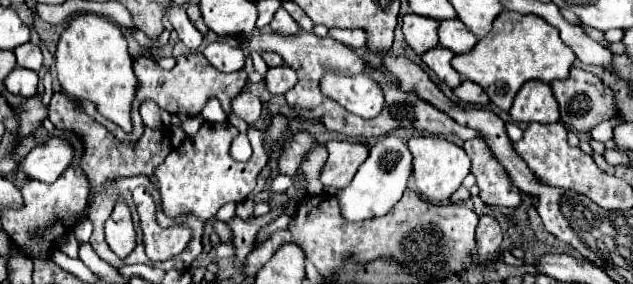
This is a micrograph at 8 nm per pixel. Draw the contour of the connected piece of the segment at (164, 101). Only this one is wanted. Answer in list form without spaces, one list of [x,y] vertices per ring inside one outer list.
[[[200,51],[188,53],[188,55],[180,55],[176,67],[170,69],[170,71],[160,69],[158,63],[152,61],[152,59],[148,59],[148,57],[140,57],[140,59],[134,61],[134,75],[136,75],[136,79],[138,79],[138,87],[136,87],[136,99],[134,99],[132,105],[134,108],[131,111],[133,125],[131,134],[126,134],[112,121],[108,121],[106,117],[102,117],[102,115],[96,111],[96,105],[92,105],[92,101],[82,101],[80,107],[82,107],[88,115],[92,115],[96,121],[104,123],[106,128],[118,140],[125,143],[136,143],[144,132],[144,124],[140,117],[139,107],[140,103],[146,101],[146,99],[156,101],[156,103],[160,105],[160,109],[164,109],[164,111],[168,111],[168,113],[172,113],[172,115],[182,115],[182,111],[184,111],[184,115],[194,117],[194,115],[198,115],[198,113],[204,109],[206,101],[214,97],[214,99],[218,99],[218,101],[222,103],[222,109],[226,111],[226,115],[230,115],[230,113],[232,113],[232,99],[244,89],[246,79],[248,79],[248,73],[246,73],[244,69],[242,69],[242,71],[236,71],[236,73],[220,73],[220,71],[214,69],[214,67],[204,67],[204,69],[200,69],[198,63],[208,63],[208,59],[206,59]]]

